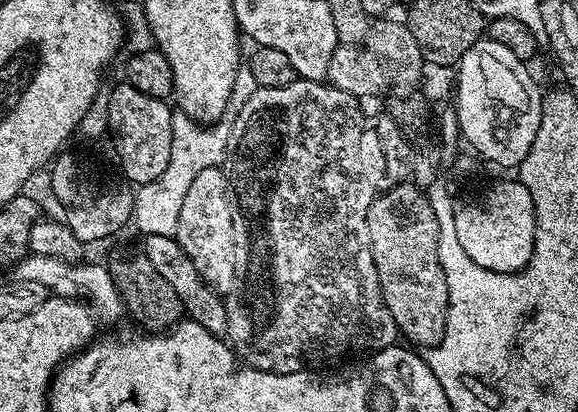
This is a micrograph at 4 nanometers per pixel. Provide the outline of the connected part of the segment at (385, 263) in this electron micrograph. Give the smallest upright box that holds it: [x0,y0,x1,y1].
[366,182,448,350]

